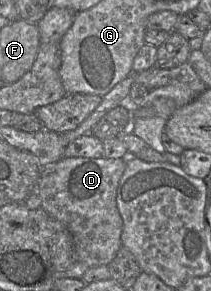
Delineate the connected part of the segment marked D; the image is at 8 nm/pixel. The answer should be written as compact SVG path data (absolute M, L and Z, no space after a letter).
M86 157L62 158L61 160L55 163L51 163L42 167L41 175L38 180L37 189L35 192L39 195L41 199L41 208L51 217L61 222L72 235L76 262L85 263L89 267L109 265L111 261L114 259L117 252L122 247L121 234L122 234L122 229L123 229L123 221L118 211L116 195L117 195L117 188L119 185L120 179L125 171L125 167L126 167L125 159L121 159L121 158L111 159L111 158L105 158L105 157L102 157L102 158L86 158Z

